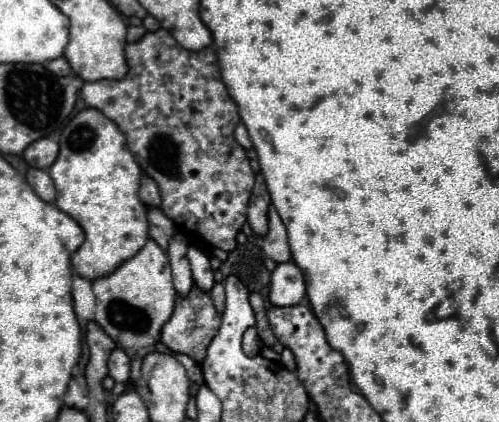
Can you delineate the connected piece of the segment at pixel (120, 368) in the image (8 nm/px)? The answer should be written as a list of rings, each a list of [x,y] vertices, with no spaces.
[[[115,348],[109,356],[109,376],[115,382],[127,382],[129,380],[129,358],[123,350]]]

